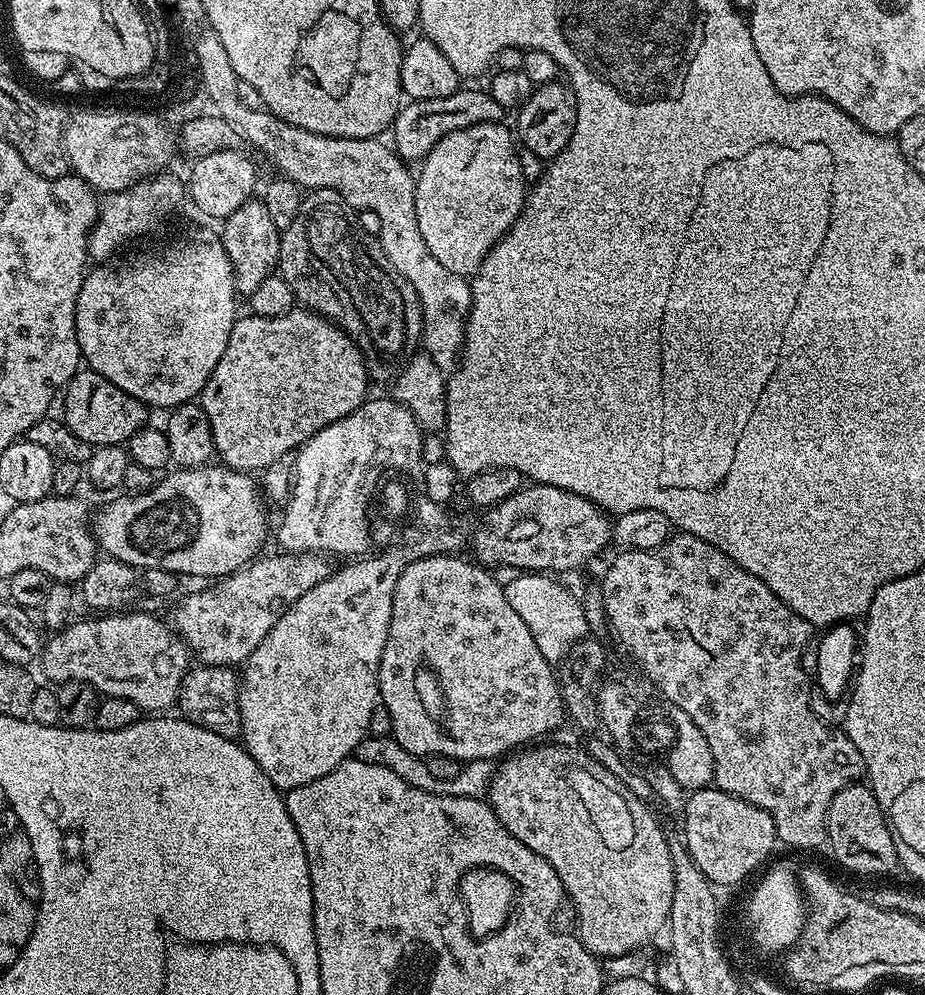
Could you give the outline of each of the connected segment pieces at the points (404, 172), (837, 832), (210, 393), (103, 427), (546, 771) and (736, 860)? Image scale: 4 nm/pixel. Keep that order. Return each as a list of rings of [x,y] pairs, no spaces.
[[[264,108],[246,110],[244,128],[234,126],[234,124],[230,126],[238,133],[238,138],[245,145],[249,144],[249,146],[247,145],[249,149],[257,148],[277,168],[276,172],[281,177],[288,177],[304,190],[329,188],[342,194],[342,198],[346,198],[346,202],[351,208],[359,209],[364,214],[373,212],[376,215],[376,220],[380,223],[378,239],[382,250],[386,250],[386,258],[390,258],[390,266],[394,266],[394,270],[398,270],[398,274],[402,274],[402,278],[406,278],[406,282],[410,282],[410,286],[414,286],[420,299],[424,319],[420,335],[423,351],[440,369],[455,369],[461,352],[466,348],[464,327],[468,324],[468,315],[474,303],[474,288],[465,277],[454,274],[454,270],[446,270],[446,266],[442,266],[442,262],[438,262],[438,258],[434,258],[434,254],[430,254],[430,249],[426,247],[422,233],[418,231],[416,176],[408,173],[409,165],[401,160],[387,143],[384,145],[383,139],[367,136],[338,138],[337,136],[314,134],[310,130],[302,130],[298,126],[294,126],[290,120],[278,118],[274,112],[269,112]]]
[[[867,783],[848,784],[842,790],[838,790],[838,794],[834,794],[828,811],[826,844],[827,847],[832,847],[837,862],[852,872],[861,872],[864,876],[884,876],[898,868],[896,838],[892,835],[892,829],[888,827],[888,818],[881,810],[878,798]]]
[[[293,310],[281,316],[245,314],[237,319],[236,325],[230,330],[230,342],[226,342],[226,351],[222,353],[222,358],[218,358],[218,366],[214,366],[214,374],[210,374],[206,386],[201,390],[198,403],[206,410],[206,418],[210,418],[210,430],[214,434],[216,456],[229,468],[256,474],[268,468],[272,462],[281,458],[282,454],[296,452],[301,444],[307,442],[314,434],[318,434],[318,430],[330,426],[334,422],[346,418],[354,410],[358,410],[369,395],[368,384],[370,385],[368,367],[364,365],[364,356],[360,353],[360,348],[337,324],[332,323],[326,317],[311,310]]]
[[[81,370],[76,373],[75,376],[72,377],[71,380],[68,381],[66,387],[62,392],[62,400],[64,396],[64,413],[62,413],[62,419],[65,424],[67,424],[68,428],[77,436],[78,438],[82,438],[82,442],[86,442],[87,444],[93,446],[99,446],[101,444],[123,444],[127,445],[128,439],[135,434],[139,428],[145,427],[149,423],[148,415],[150,415],[149,409],[143,404],[141,400],[138,398],[134,398],[130,394],[126,394],[126,390],[118,390],[118,386],[114,386],[114,382],[110,382],[106,378],[102,378],[102,374],[98,374],[97,372],[93,372],[91,370]]]
[[[548,742],[509,755],[501,763],[505,764],[495,769],[486,793],[487,803],[491,804],[498,822],[522,846],[534,850],[534,854],[554,866],[567,899],[576,907],[580,919],[578,935],[586,950],[597,958],[621,956],[631,952],[631,947],[644,940],[663,919],[668,919],[676,892],[673,849],[668,849],[668,840],[651,810],[606,765],[596,764],[594,757],[576,748],[544,743]]]
[[[709,786],[691,793],[684,801],[683,814],[683,847],[713,885],[736,884],[746,879],[756,864],[763,862],[764,856],[778,848],[772,815],[758,806],[748,805],[742,798],[726,794],[721,788]]]

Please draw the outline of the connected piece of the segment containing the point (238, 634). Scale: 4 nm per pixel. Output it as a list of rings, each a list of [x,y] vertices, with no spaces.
[[[277,551],[277,556],[261,555],[250,564],[244,565],[230,576],[217,579],[209,588],[200,588],[197,592],[192,592],[189,596],[184,596],[180,600],[180,605],[173,610],[170,615],[171,623],[174,625],[180,637],[188,645],[188,651],[193,657],[197,656],[200,664],[210,666],[222,666],[230,668],[240,666],[248,659],[248,655],[259,646],[262,638],[270,634],[274,622],[286,614],[286,610],[306,590],[314,590],[318,582],[322,582],[333,572],[333,565],[328,565],[329,557],[319,552],[289,552]]]

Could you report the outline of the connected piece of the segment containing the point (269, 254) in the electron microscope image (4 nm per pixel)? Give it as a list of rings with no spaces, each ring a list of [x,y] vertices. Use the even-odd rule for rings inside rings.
[[[260,198],[250,199],[242,206],[238,206],[234,214],[230,214],[223,220],[221,228],[224,229],[219,229],[218,235],[224,244],[226,258],[230,258],[237,293],[250,294],[258,290],[258,286],[277,271],[280,262],[282,229],[274,224],[263,199]]]

